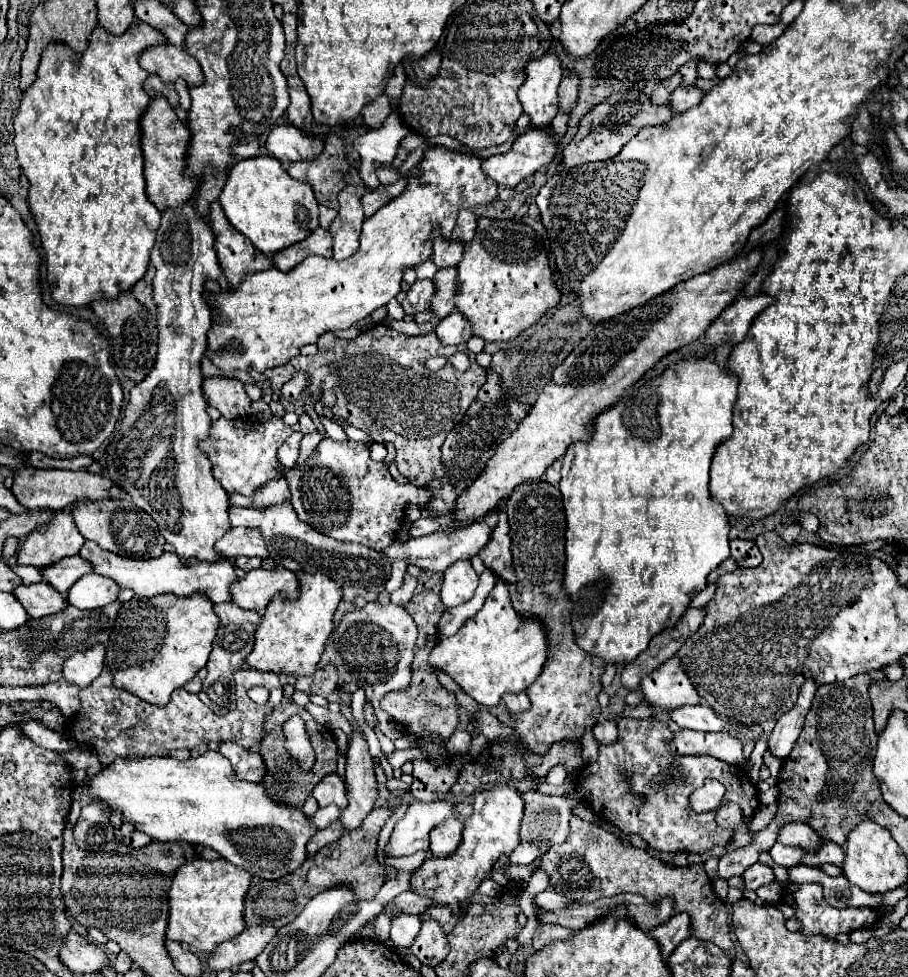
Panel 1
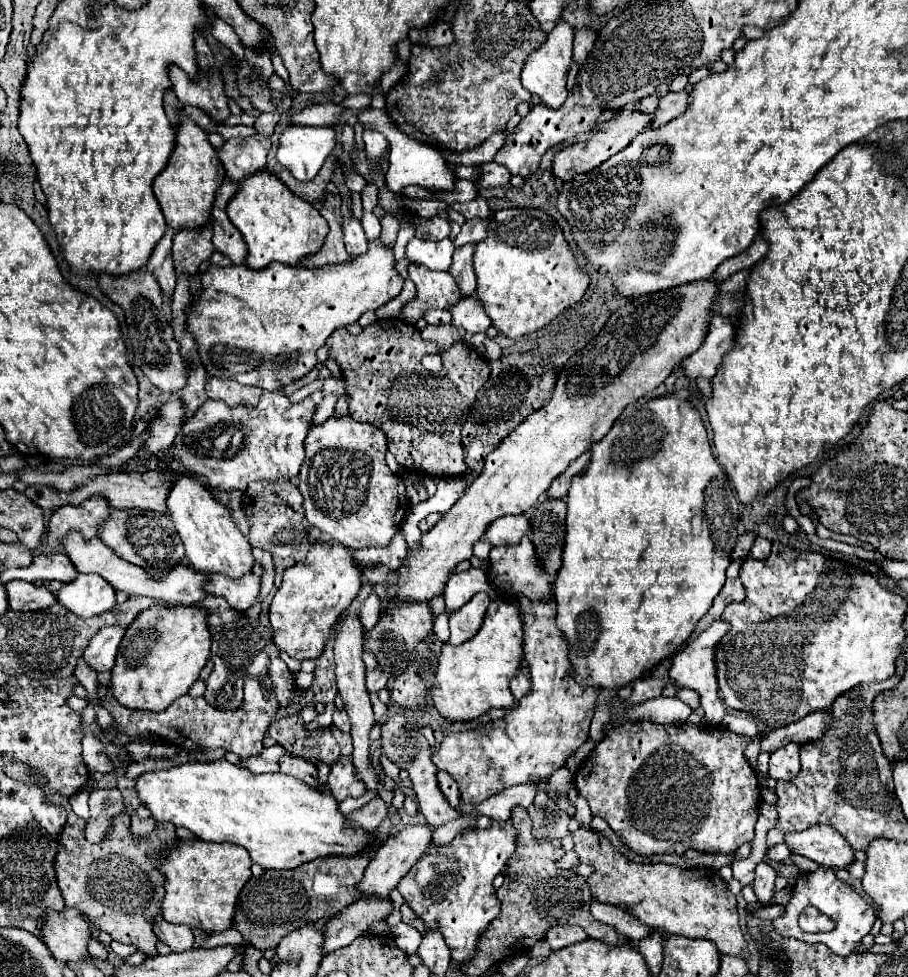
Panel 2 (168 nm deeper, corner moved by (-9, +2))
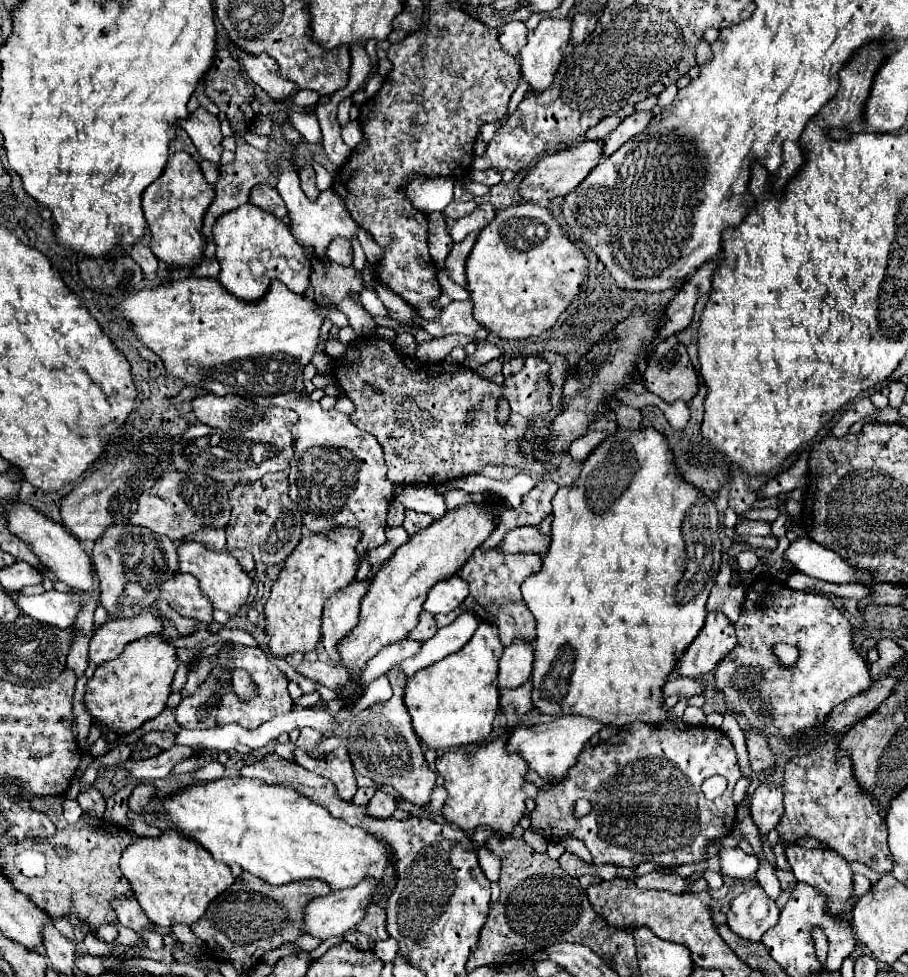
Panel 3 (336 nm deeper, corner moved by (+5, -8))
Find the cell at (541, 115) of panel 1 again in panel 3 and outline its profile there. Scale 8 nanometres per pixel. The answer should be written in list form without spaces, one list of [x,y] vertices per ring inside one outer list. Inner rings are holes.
[[[542,18],[528,34],[528,44],[522,48],[522,76],[534,92],[546,90],[562,62],[564,48],[570,42],[572,18]]]

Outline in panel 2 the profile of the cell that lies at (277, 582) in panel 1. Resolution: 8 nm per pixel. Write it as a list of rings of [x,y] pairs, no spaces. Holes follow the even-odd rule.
[[[250,572],[250,576],[242,576],[238,580],[230,580],[220,574],[208,574],[206,590],[216,596],[224,596],[232,608],[248,610],[260,596],[260,578]]]

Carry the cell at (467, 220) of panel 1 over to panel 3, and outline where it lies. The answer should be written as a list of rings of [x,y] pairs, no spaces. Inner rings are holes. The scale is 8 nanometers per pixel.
[[[452,200],[442,214],[444,214],[448,220],[458,220],[458,218],[470,214],[474,208],[476,208],[476,202],[456,202],[456,200]]]

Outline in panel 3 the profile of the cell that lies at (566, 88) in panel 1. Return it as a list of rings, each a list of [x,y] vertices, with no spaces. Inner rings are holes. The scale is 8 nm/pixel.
[[[580,12],[574,16],[574,24],[572,24],[572,36],[570,42],[576,46],[580,42],[584,42],[584,38],[594,30],[598,20],[598,14],[594,12]]]

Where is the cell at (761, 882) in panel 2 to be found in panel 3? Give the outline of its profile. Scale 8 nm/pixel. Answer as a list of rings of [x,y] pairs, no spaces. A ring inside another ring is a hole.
[[[760,886],[736,896],[726,914],[732,932],[750,942],[760,942],[764,932],[768,932],[770,926],[776,926],[778,916],[780,910],[776,902],[770,900]]]

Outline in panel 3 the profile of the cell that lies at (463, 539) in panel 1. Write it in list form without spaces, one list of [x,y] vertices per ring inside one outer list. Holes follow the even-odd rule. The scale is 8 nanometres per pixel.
[[[522,526],[510,530],[496,548],[504,550],[506,554],[516,554],[516,552],[544,554],[548,552],[548,546],[550,538],[544,538],[536,526]]]

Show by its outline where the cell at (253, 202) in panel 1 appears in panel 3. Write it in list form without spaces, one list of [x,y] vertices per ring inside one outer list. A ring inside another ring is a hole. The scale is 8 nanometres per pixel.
[[[246,204],[224,214],[214,224],[212,234],[216,244],[216,258],[220,262],[218,282],[236,298],[244,302],[258,302],[264,292],[268,292],[272,280],[284,282],[296,294],[306,294],[312,272],[310,258],[296,242],[290,228],[272,214]]]

